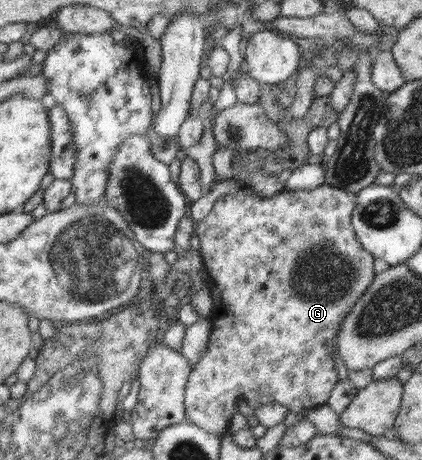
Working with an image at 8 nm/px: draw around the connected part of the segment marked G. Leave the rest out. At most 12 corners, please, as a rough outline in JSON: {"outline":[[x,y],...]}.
{"outline":[[328,184],[196,225],[214,298],[190,422],[306,415],[373,257]]}

